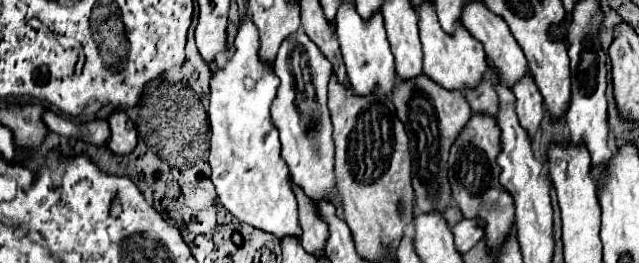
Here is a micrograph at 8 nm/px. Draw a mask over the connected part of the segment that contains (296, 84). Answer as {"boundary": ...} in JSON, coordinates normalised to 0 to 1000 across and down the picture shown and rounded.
{"boundary":[[[459,122],[440,160],[427,259],[440,319],[433,342],[433,373],[427,380],[424,449],[430,487],[440,502],[440,593],[452,624],[455,677],[477,722],[477,738],[490,768],[515,745],[531,798],[534,783],[521,730],[521,532],[512,411],[512,312],[518,289],[518,243],[477,122]]]}

